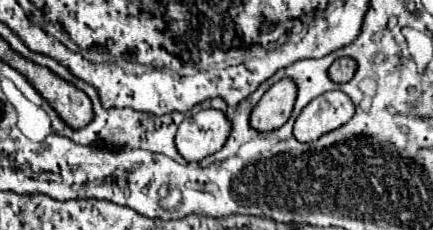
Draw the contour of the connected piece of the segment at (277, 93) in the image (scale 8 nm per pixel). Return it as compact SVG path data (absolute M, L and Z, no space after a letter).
M281 79L255 105L255 109L251 111L249 125L255 131L263 131L263 133L279 129L293 111L295 95L297 95L295 83L291 79Z

